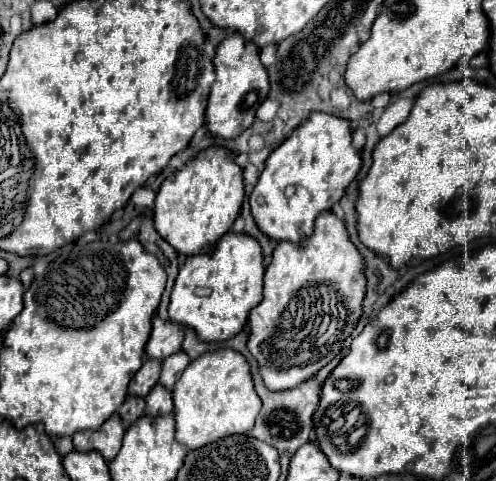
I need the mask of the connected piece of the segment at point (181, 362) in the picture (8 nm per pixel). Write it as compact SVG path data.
M178 351L178 353L170 355L170 357L166 357L166 359L162 361L162 371L160 371L158 383L164 385L166 389L172 389L174 383L178 381L178 377L182 375L182 371L186 369L188 363L190 363L190 359L188 359L186 353L182 353L182 351Z

